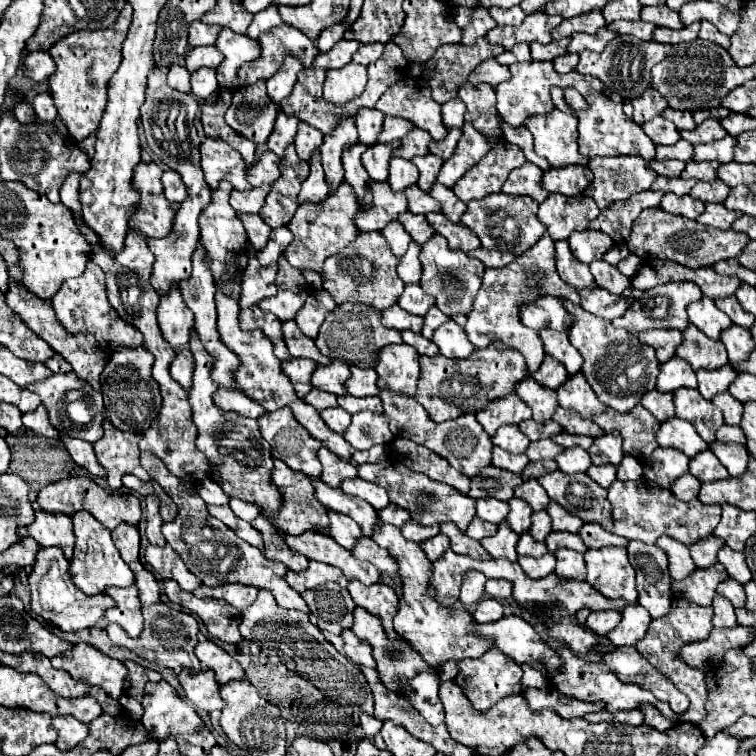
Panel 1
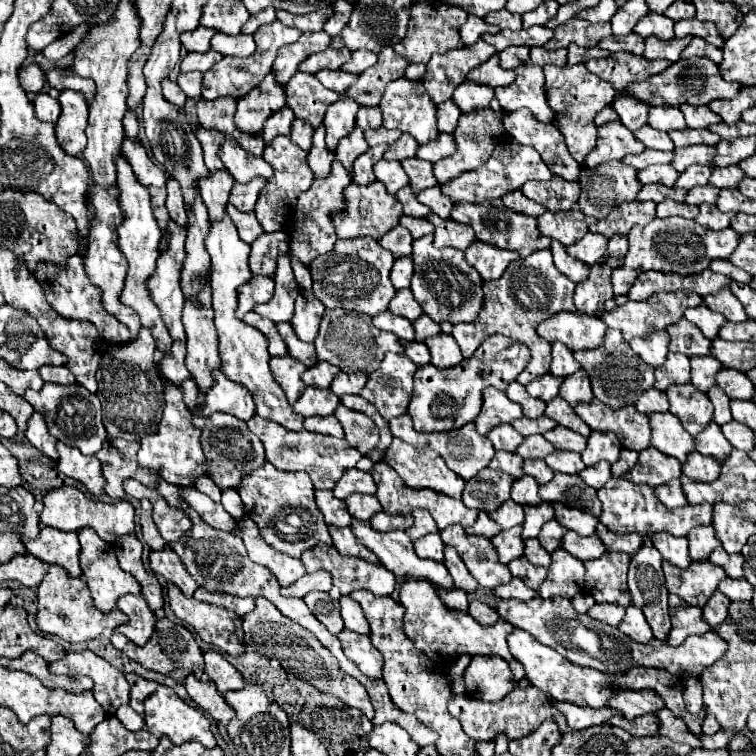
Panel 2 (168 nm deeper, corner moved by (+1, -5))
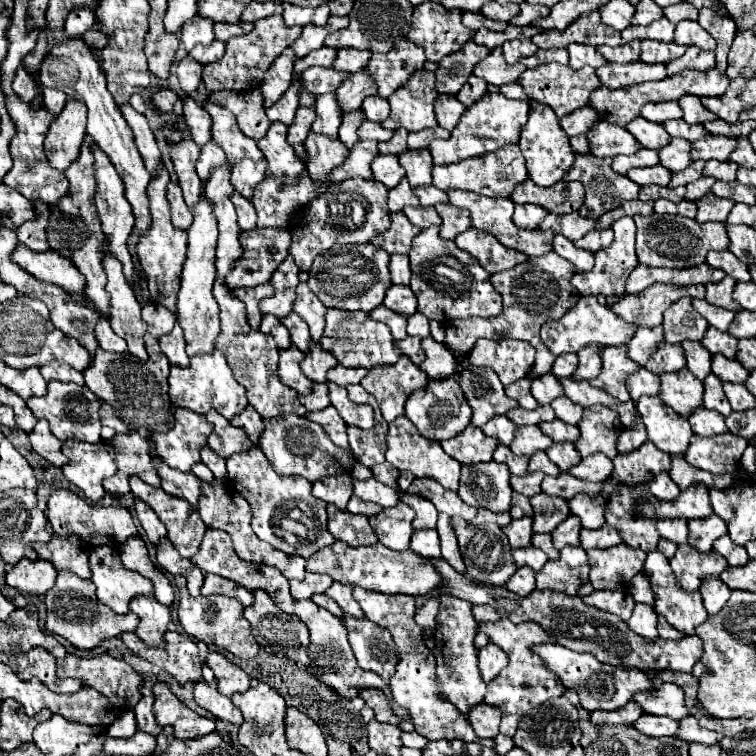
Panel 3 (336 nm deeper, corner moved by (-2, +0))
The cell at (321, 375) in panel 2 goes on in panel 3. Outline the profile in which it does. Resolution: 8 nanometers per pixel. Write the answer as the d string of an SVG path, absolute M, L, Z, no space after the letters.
M311 344L311 354L305 356L305 360L301 362L301 370L305 372L305 376L313 382L327 382L327 370L335 368L337 360L333 354L325 352L319 344Z

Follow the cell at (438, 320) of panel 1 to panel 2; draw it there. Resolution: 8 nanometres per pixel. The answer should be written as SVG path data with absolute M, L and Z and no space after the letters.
M420 315L412 325L414 325L414 331L416 331L416 341L424 341L424 339L440 333L438 323L434 323L430 317L424 317L424 315Z

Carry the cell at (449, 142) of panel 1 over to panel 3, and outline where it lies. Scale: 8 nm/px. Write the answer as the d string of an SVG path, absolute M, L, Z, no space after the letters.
M433 128L433 130L419 130L419 132L411 132L409 134L409 148L411 150L419 150L419 148L429 148L429 144L437 138L447 140L449 132L443 128Z

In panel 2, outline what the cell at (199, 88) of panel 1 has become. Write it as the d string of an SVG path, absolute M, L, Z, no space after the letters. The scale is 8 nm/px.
M200 71L180 73L178 75L178 85L190 99L200 97L200 93L202 93L202 73Z

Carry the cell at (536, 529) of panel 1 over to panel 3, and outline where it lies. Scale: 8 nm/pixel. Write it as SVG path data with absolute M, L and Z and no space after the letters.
M569 516L567 520L563 520L553 532L553 544L555 548L563 548L567 544L571 546L579 546L579 530L581 530L581 524L579 524L579 518L577 516Z

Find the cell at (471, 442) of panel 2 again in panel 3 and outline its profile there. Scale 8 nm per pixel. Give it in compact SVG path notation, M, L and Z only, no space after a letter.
M469 424L459 436L443 440L441 446L461 466L471 466L471 464L489 462L495 448L499 446L499 440L485 436L481 428Z

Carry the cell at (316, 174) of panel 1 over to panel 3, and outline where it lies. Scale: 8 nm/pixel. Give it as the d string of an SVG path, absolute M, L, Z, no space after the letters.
M323 94L317 98L315 104L317 118L313 122L313 132L325 134L325 136L337 136L339 124L341 124L341 112L335 100L335 94Z

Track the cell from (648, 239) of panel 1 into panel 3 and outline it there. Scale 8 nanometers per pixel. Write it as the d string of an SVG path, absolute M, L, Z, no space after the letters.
M651 214L635 216L637 224L637 260L653 268L693 268L705 262L709 250L727 250L727 228L721 222L699 224L693 218L679 214Z

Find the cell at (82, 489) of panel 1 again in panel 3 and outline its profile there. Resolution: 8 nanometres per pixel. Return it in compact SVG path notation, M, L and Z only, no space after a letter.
M55 490L49 500L47 500L47 520L51 522L51 528L55 534L69 536L77 534L81 536L87 544L99 546L99 544L109 544L109 546L119 546L123 540L137 536L137 528L133 524L133 516L125 506L93 506L87 500L79 498L71 490Z

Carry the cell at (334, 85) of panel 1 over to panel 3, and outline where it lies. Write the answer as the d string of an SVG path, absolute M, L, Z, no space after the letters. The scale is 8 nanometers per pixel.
M313 66L307 68L303 72L303 82L305 88L313 94L327 94L327 92L335 92L335 88L347 78L347 72L337 72L333 68L321 68L321 66Z

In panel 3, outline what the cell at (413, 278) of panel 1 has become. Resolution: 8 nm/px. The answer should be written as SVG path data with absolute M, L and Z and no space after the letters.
M391 256L389 272L391 272L393 284L409 284L409 280L411 280L411 268L409 268L407 256Z

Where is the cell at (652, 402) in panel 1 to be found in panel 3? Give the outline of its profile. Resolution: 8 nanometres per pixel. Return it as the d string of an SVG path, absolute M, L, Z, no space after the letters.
M639 368L627 378L627 392L637 402L641 396L659 396L659 384L659 376L647 372L645 368Z

